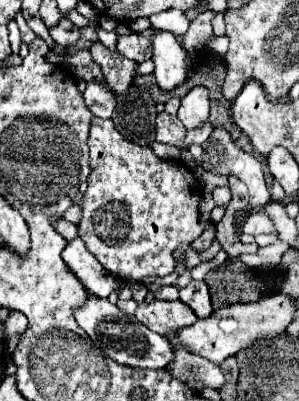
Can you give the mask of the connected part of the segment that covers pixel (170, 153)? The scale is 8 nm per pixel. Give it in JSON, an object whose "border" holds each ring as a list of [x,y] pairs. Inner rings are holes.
{"border":[[[154,141],[151,145],[151,149],[162,159],[172,159],[175,161],[180,160],[181,152],[178,148],[171,145],[164,145]]]}

